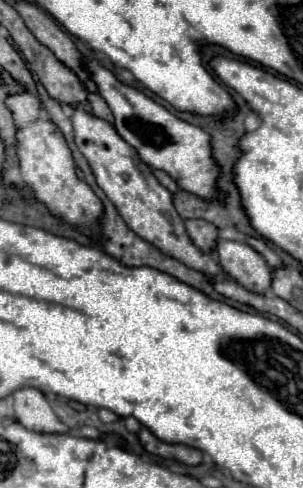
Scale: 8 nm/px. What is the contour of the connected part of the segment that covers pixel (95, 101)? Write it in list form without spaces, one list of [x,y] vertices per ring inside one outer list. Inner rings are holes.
[[[88,93],[88,99],[90,99],[90,103],[92,103],[92,111],[97,117],[110,122],[114,121],[111,110],[109,109],[106,101],[102,99],[102,97],[98,97],[98,95],[92,95],[92,93]]]

